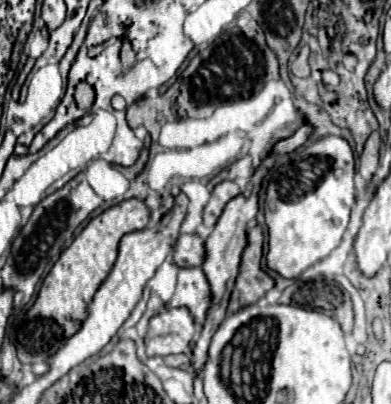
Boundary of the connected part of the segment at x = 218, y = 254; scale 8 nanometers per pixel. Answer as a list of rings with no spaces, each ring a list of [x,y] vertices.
[[[304,122],[292,136],[284,138],[284,140],[278,140],[274,144],[274,148],[270,150],[270,154],[262,160],[262,164],[256,168],[254,176],[250,178],[250,182],[246,184],[246,188],[234,196],[234,200],[230,200],[230,204],[226,204],[222,216],[218,218],[218,224],[214,226],[212,234],[204,240],[204,248],[206,248],[206,256],[204,256],[204,264],[202,264],[202,270],[208,278],[208,284],[210,284],[210,292],[212,292],[212,304],[210,304],[210,312],[206,312],[206,324],[202,326],[200,330],[200,336],[194,344],[194,350],[192,350],[192,368],[196,374],[202,372],[204,364],[206,364],[206,356],[208,356],[208,346],[210,346],[210,338],[212,334],[218,330],[218,326],[222,324],[222,320],[226,318],[226,308],[228,308],[228,298],[230,298],[230,292],[234,288],[234,282],[236,282],[236,276],[238,276],[238,268],[240,268],[240,256],[242,256],[242,250],[246,246],[246,228],[248,228],[248,222],[256,218],[256,212],[258,212],[258,192],[260,192],[260,186],[262,186],[262,180],[264,176],[268,174],[268,170],[274,166],[276,158],[278,156],[284,156],[284,154],[290,154],[294,152],[296,148],[300,148],[308,138],[310,134],[314,132],[314,126]]]

